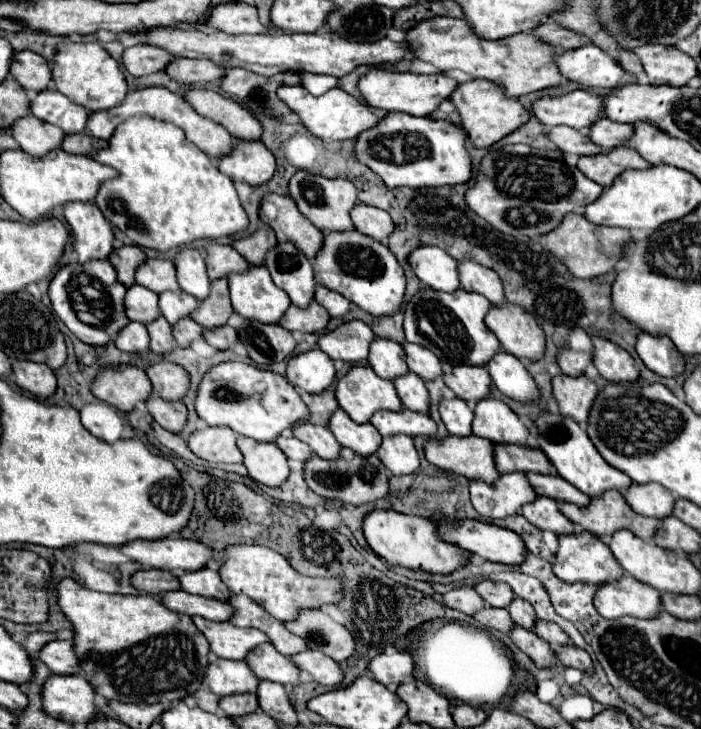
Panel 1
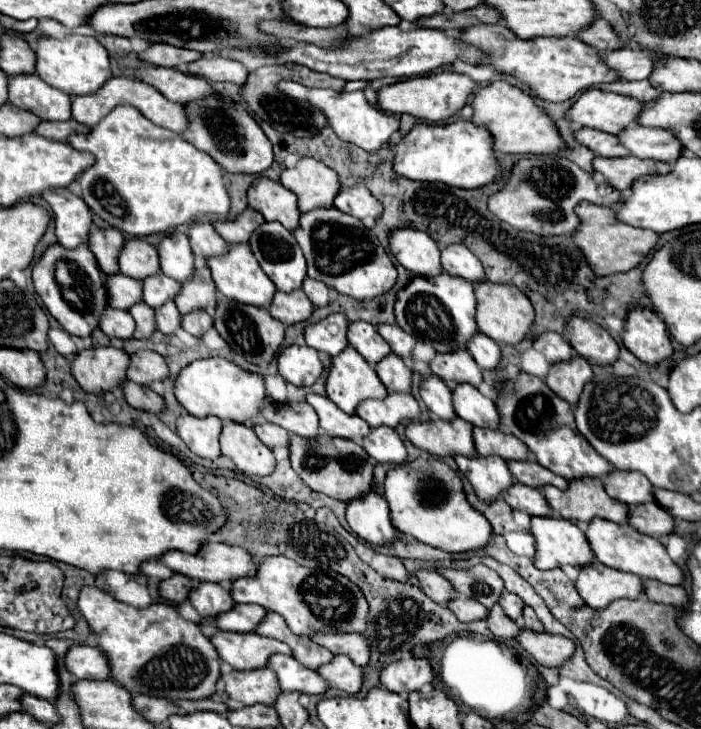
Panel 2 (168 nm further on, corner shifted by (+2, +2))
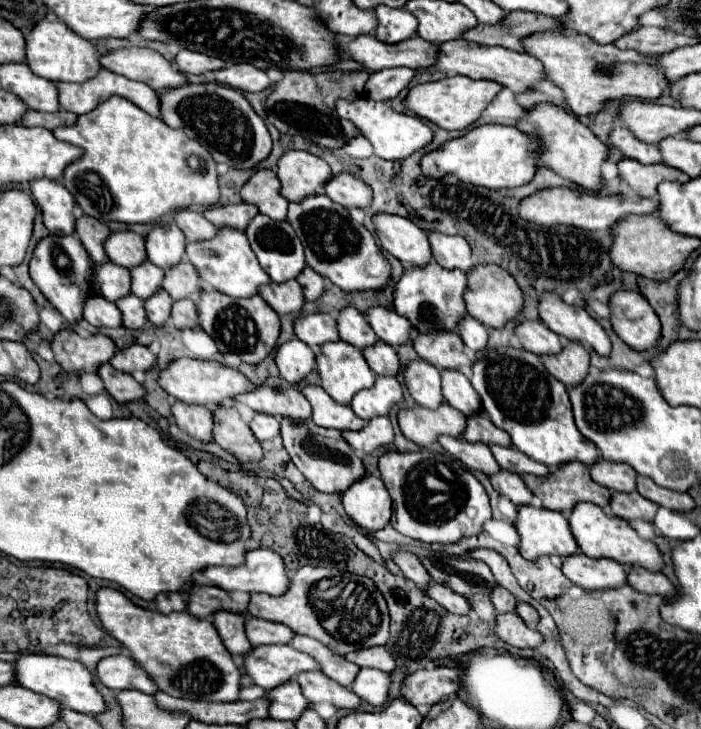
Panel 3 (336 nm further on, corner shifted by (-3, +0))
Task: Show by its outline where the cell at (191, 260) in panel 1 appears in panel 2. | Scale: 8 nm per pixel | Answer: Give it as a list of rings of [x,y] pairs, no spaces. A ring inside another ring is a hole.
[[[181,230],[165,234],[163,240],[157,244],[157,252],[159,252],[159,266],[165,276],[177,280],[179,284],[191,278],[195,266],[187,234],[183,234]]]

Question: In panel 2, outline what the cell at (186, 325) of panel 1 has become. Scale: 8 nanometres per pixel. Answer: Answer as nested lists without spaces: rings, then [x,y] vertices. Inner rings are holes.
[[[167,300],[163,306],[155,308],[157,330],[161,330],[163,334],[173,334],[179,328],[179,318],[181,318],[181,314],[173,300]]]

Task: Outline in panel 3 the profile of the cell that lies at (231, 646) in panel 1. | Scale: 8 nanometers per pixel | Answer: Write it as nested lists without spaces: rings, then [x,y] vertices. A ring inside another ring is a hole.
[[[290,644],[252,646],[252,650],[242,658],[242,666],[254,684],[264,690],[276,688],[278,684],[294,678],[298,672],[320,668],[312,656],[294,650]]]

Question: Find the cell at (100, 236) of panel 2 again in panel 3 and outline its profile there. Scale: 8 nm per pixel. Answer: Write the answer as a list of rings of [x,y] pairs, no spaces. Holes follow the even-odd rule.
[[[82,216],[76,220],[76,234],[82,240],[84,248],[88,250],[94,264],[106,264],[108,256],[104,252],[104,240],[112,234],[108,226],[92,216]]]

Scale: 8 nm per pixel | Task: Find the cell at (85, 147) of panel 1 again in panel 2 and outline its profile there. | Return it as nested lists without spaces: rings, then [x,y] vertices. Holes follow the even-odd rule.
[[[67,120],[67,122],[39,122],[35,126],[35,132],[45,136],[45,138],[51,138],[51,140],[57,140],[57,142],[67,142],[67,136],[73,134],[73,132],[81,132],[81,124],[77,124],[75,120]]]

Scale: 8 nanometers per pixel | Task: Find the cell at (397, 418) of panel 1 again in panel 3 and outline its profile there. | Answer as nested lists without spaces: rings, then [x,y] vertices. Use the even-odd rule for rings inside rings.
[[[376,376],[374,388],[360,390],[352,398],[350,408],[362,420],[370,420],[376,416],[388,416],[392,406],[398,406],[402,402],[404,402],[404,394],[402,394],[402,386],[396,378]]]

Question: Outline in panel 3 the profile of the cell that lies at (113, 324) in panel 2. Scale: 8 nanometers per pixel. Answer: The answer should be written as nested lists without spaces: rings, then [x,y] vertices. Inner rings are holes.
[[[90,296],[84,302],[84,318],[96,328],[120,328],[120,312],[114,302],[104,300],[102,296]]]

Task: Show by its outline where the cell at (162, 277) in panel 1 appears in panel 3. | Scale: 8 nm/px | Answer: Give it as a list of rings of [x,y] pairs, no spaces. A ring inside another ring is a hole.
[[[112,232],[110,238],[104,244],[106,254],[110,262],[124,266],[124,268],[134,268],[136,264],[144,264],[148,260],[146,256],[146,240],[136,234],[136,232]]]

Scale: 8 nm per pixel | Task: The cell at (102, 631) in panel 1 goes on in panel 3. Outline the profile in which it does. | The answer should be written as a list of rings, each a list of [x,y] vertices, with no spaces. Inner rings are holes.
[[[100,588],[96,592],[96,614],[104,626],[104,632],[114,636],[130,652],[132,660],[152,678],[154,684],[158,684],[158,690],[168,692],[170,696],[188,698],[188,700],[216,700],[216,702],[238,700],[242,670],[234,662],[232,654],[224,648],[210,620],[196,618],[188,614],[186,610],[170,612],[170,614],[152,612],[152,610],[132,604],[120,590],[114,590],[114,588]]]

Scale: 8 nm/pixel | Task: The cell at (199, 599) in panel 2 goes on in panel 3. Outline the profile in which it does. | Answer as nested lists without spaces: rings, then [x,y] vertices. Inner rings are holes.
[[[214,612],[212,624],[218,630],[228,652],[238,656],[244,656],[246,652],[250,652],[252,644],[244,634],[244,616],[236,616],[236,612]]]

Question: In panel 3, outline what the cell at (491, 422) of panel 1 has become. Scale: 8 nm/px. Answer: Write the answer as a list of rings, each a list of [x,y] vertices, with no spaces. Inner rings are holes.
[[[446,370],[442,372],[442,392],[446,402],[460,410],[464,416],[478,414],[480,408],[480,396],[472,388],[470,380],[460,370]]]

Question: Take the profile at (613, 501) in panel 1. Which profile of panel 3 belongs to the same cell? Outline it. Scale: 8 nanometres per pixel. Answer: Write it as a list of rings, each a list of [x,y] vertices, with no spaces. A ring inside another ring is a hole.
[[[570,462],[570,464],[564,464],[560,468],[554,468],[548,478],[522,474],[522,480],[528,484],[528,488],[534,492],[534,496],[538,496],[542,500],[544,508],[556,510],[556,512],[570,512],[578,502],[592,502],[600,508],[608,508],[610,498],[612,498],[608,488],[604,488],[592,480],[590,470],[582,462]]]

